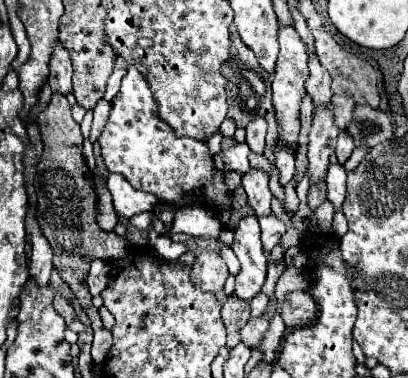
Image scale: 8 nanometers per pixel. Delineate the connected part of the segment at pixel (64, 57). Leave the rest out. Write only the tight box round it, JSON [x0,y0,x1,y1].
[49,40,71,94]

